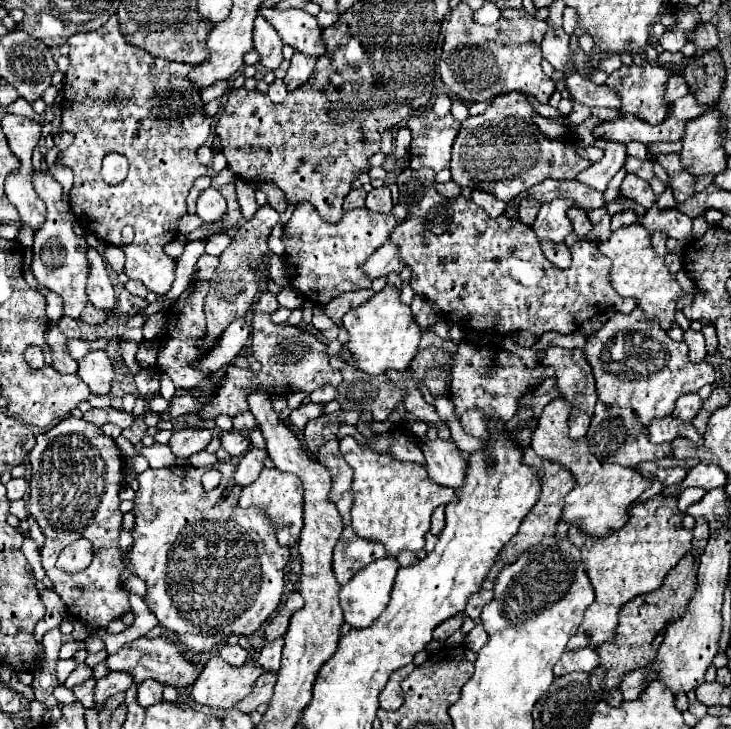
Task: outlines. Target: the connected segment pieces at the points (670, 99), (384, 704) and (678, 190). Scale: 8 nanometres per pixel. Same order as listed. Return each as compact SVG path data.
M673 73L667 81L667 89L665 89L665 101L667 103L675 103L679 97L685 97L689 93L685 77L679 73Z
M407 665L407 667L403 667L403 669L397 669L397 671L389 677L385 689L383 689L381 695L379 695L379 705L381 705L381 709L385 709L385 711L393 711L393 709L399 709L399 707L403 705L401 679L407 677L407 675L411 673L411 669L413 669L413 667Z
M659 155L657 161L661 163L661 167L667 171L669 175L669 183L673 189L673 195L677 201L685 201L693 191L693 183L695 177L691 177L691 173L687 173L681 163L679 163L679 155Z

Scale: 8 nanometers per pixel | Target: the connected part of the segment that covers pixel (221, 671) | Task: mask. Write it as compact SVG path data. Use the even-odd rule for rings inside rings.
M211 657L195 683L187 687L187 699L197 705L231 709L251 691L261 673L263 667L255 663L231 667L221 657Z

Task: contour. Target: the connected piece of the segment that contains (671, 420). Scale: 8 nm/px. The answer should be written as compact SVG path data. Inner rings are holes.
M665 417L663 421L653 421L647 427L647 435L651 443L665 443L665 441L673 441L675 437L687 437L691 439L697 447L703 443L703 437L695 431L695 427L691 423L685 423L677 417Z

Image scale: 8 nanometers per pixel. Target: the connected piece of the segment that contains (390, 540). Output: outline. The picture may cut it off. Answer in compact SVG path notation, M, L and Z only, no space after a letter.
M353 437L339 441L345 461L353 469L353 529L359 537L385 545L387 557L397 557L401 551L417 553L425 545L425 533L431 527L431 513L439 505L457 501L451 487L441 487L427 477L425 465L397 461L389 455L361 447Z

